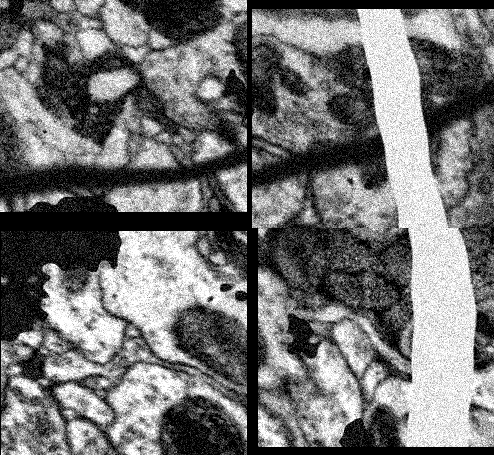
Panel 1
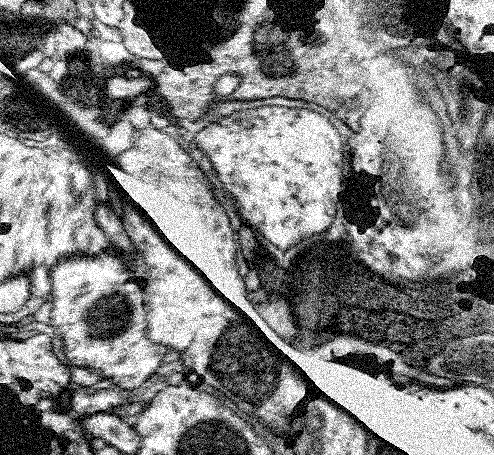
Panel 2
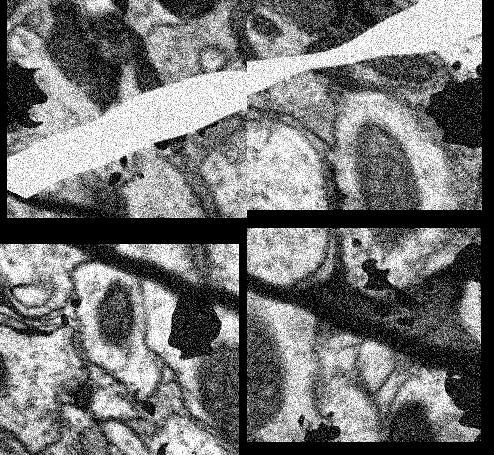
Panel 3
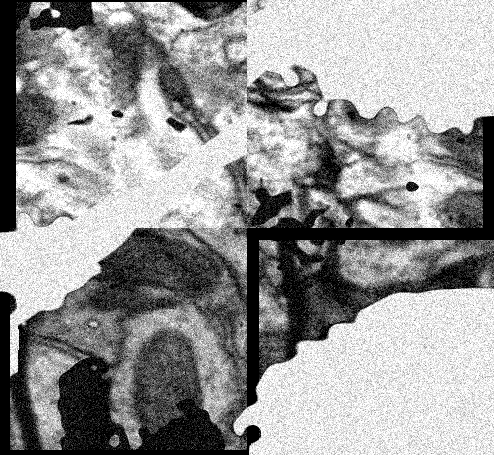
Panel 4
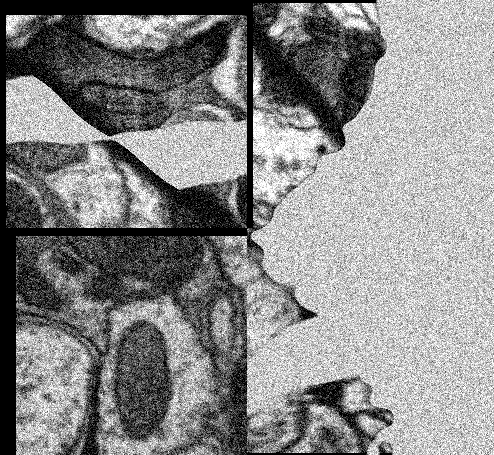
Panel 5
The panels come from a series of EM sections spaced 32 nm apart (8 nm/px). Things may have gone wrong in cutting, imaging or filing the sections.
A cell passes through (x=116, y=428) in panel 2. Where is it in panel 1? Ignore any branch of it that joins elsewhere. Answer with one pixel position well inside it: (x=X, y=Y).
(x=72, y=395)

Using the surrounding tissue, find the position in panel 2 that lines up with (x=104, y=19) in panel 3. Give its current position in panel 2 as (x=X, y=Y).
(x=118, y=64)

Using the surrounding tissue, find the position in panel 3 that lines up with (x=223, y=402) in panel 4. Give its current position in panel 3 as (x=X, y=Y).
(x=450, y=201)

